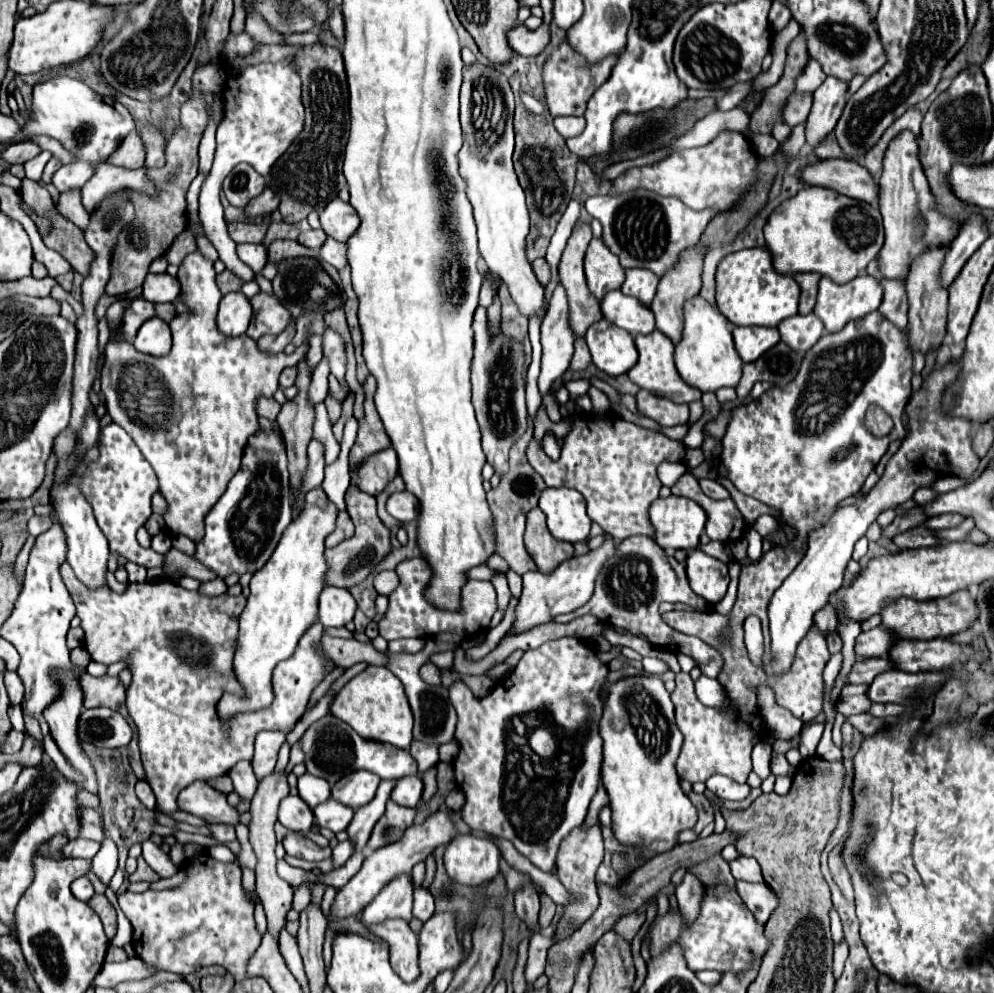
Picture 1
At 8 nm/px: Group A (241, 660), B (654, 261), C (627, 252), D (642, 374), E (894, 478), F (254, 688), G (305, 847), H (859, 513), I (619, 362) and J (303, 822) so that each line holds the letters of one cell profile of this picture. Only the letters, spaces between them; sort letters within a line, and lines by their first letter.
A F
B C
D
E H
G
I
J

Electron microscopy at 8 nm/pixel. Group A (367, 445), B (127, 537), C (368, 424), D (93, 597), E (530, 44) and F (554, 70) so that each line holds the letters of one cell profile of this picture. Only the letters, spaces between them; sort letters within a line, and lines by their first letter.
A C
B
D
E
F

